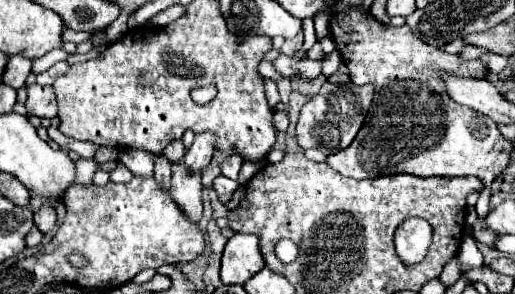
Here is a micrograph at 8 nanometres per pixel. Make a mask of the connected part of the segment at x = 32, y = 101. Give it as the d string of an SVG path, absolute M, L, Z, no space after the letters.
M31 84L27 86L27 114L37 118L55 118L57 116L57 100L51 86Z

